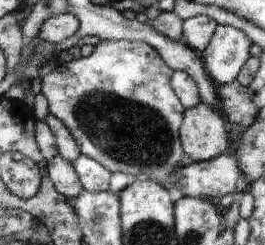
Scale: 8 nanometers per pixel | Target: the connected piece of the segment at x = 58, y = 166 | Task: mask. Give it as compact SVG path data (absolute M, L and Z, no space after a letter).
M59 154L48 161L48 175L54 188L69 202L73 202L83 191L73 163L68 163Z

